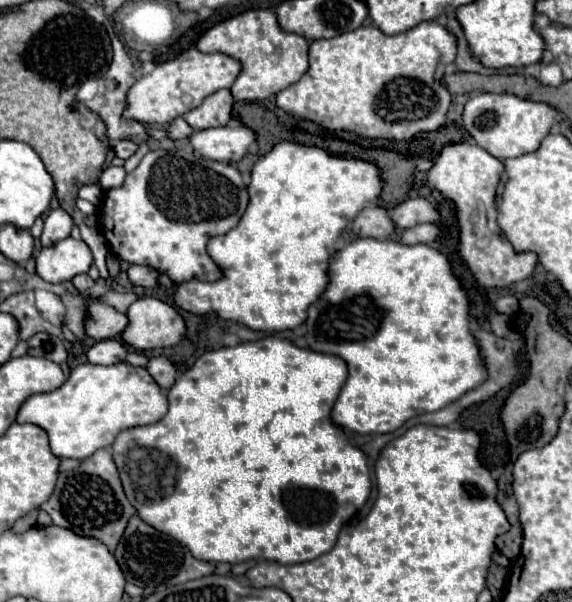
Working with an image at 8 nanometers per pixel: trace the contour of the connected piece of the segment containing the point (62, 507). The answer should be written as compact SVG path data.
M98 449L92 457L84 459L76 469L60 473L54 493L36 511L40 509L52 517L54 525L70 529L82 537L94 537L100 543L104 543L110 549L110 553L116 549L124 533L124 525L128 523L128 517L136 515L132 505L124 497L118 469L112 461L112 455L106 449Z

